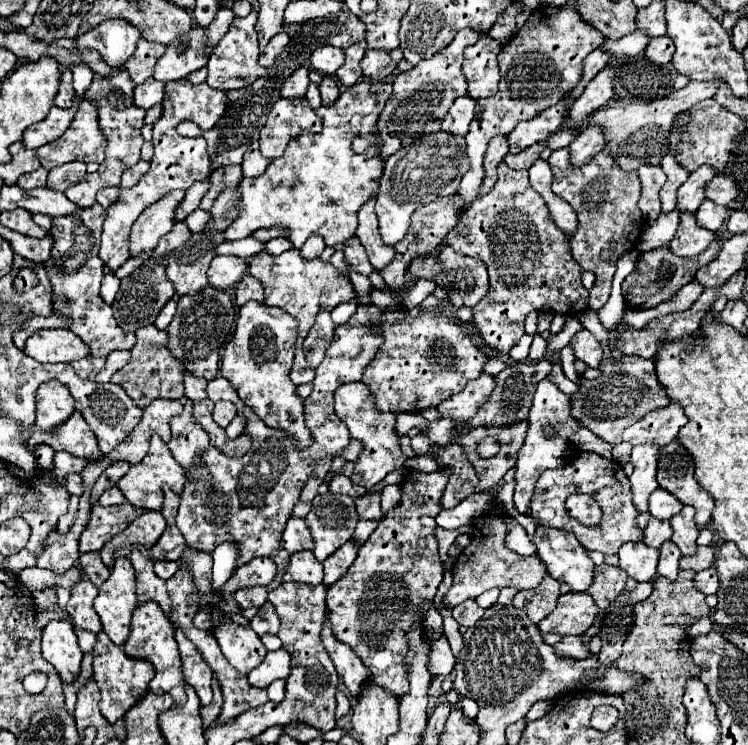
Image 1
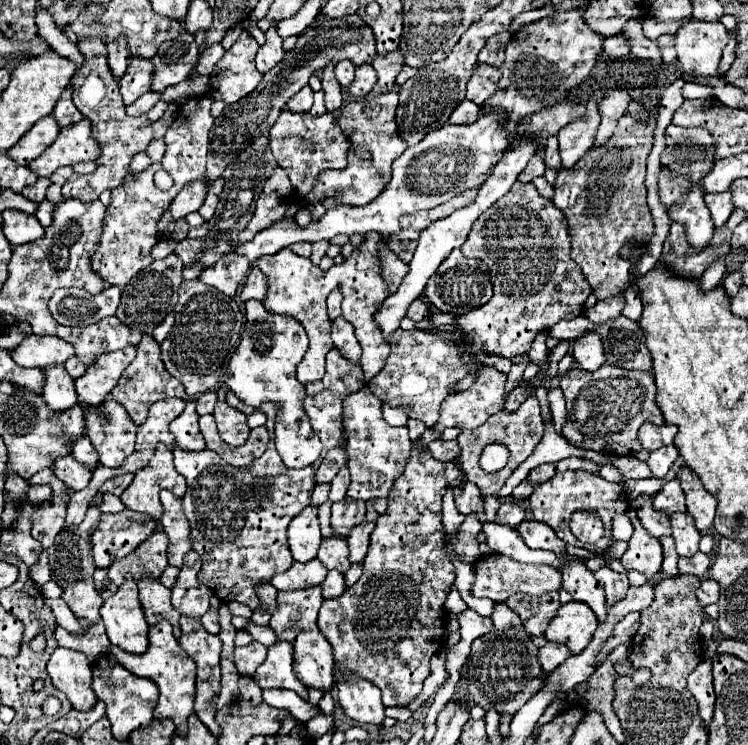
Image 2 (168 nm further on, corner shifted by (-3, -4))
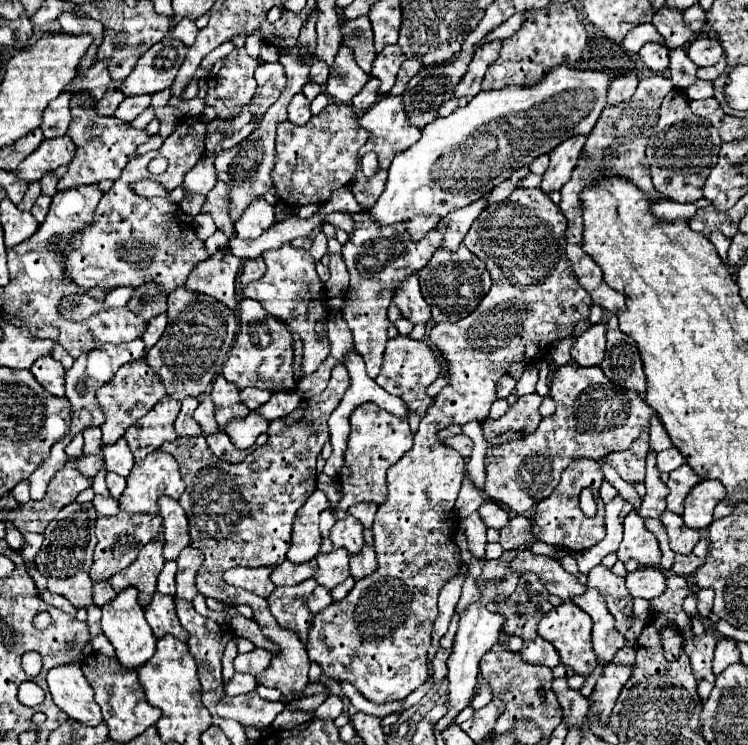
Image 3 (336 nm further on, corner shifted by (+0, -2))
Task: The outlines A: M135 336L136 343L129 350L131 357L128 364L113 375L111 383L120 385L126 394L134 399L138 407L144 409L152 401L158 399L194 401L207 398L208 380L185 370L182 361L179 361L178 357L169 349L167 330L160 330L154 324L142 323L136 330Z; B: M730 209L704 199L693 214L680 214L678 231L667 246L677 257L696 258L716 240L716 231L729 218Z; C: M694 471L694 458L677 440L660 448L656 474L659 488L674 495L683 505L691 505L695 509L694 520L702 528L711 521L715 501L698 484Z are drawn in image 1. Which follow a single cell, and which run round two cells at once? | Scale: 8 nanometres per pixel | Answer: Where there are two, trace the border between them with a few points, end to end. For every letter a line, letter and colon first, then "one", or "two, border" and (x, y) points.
A: two, border (185, 370), (182, 373), (184, 398)
B: two, border (693, 213), (694, 222), (698, 226), (714, 232)
C: one

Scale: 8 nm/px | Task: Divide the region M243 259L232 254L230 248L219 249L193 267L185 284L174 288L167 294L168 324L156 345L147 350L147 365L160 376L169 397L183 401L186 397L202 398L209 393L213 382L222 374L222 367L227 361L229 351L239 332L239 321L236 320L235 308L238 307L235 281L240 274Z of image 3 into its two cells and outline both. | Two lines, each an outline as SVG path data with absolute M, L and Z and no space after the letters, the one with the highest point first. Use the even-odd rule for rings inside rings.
M230 248L219 249L193 267L185 286L191 292L211 295L227 308L238 307L235 281L240 274L243 259L232 254Z
M185 284L167 294L168 324L156 345L147 350L147 365L160 376L169 397L183 401L186 397L202 398L222 374L229 351L239 332L236 311L221 301L200 292L191 292Z

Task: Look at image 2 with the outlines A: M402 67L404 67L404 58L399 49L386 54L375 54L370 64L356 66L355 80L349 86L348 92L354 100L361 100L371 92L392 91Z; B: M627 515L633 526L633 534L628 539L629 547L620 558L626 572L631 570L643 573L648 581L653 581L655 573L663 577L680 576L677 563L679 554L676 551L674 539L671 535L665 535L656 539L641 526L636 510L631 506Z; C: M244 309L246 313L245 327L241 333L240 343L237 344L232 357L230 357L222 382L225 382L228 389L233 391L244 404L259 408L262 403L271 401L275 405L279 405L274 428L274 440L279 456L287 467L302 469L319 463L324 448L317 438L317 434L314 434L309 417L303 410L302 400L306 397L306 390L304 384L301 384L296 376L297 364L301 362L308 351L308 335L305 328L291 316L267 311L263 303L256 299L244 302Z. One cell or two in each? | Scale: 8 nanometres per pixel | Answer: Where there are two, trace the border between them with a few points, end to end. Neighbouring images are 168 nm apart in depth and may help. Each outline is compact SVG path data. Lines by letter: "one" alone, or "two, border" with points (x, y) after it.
A: two, border (370, 64), (377, 75), (376, 82), (373, 85), (374, 91)
B: two, border (658, 539), (662, 549), (661, 573)
C: one

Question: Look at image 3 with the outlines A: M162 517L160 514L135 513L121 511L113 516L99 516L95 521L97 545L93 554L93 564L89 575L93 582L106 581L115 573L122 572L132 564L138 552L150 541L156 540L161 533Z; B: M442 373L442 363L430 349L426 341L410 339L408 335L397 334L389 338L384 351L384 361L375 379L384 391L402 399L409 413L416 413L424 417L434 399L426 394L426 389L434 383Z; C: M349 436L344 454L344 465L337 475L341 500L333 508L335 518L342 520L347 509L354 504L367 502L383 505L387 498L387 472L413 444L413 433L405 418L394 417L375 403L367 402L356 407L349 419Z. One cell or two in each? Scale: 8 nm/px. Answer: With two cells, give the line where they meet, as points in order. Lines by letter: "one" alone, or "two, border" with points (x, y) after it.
A: one
B: one
C: one

